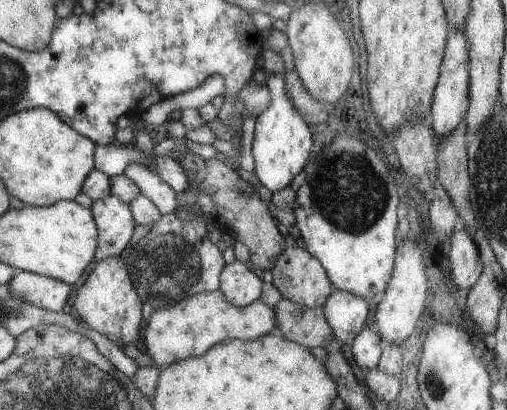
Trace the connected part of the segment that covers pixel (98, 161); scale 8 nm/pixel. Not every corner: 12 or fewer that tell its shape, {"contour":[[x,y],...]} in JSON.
{"contour":[[96,145],[93,169],[110,177],[149,157],[135,146]]}

